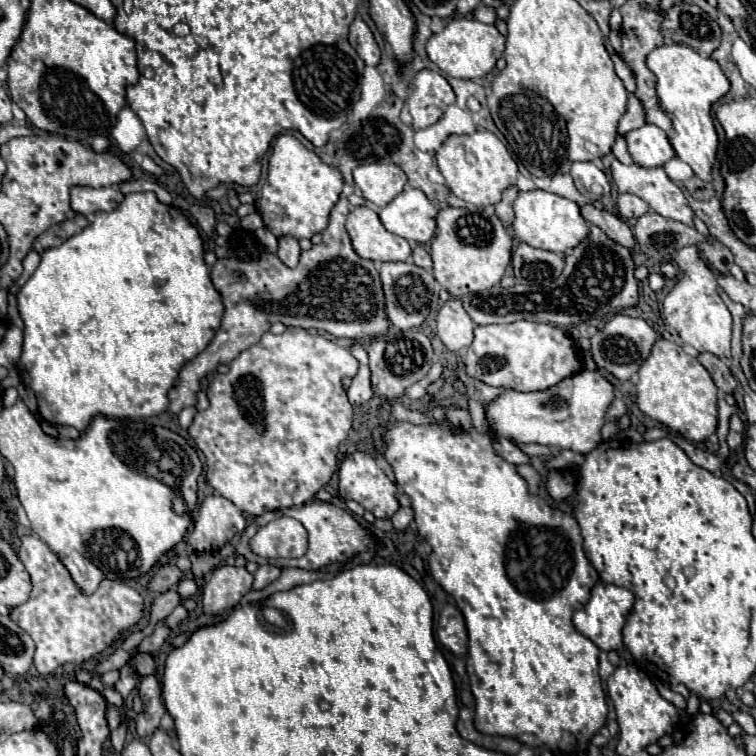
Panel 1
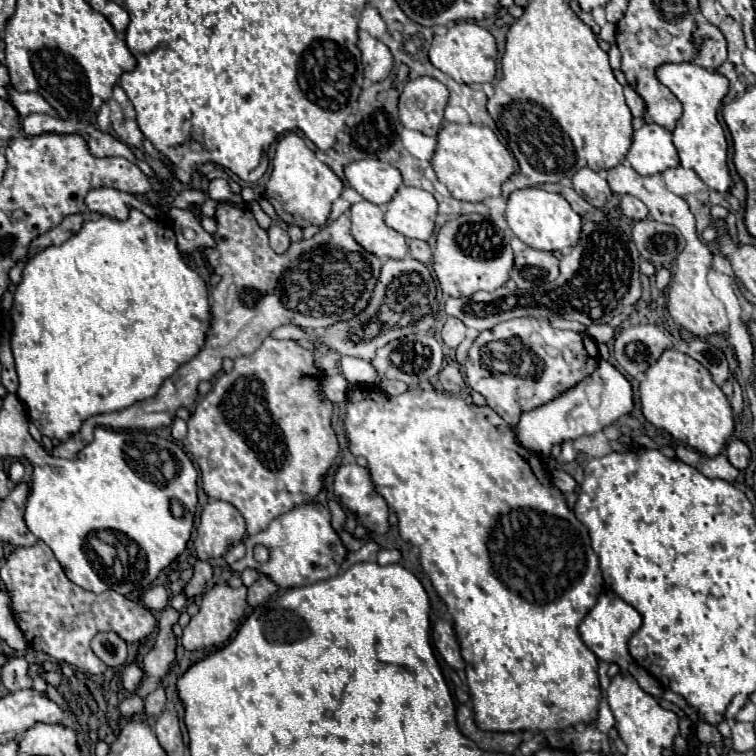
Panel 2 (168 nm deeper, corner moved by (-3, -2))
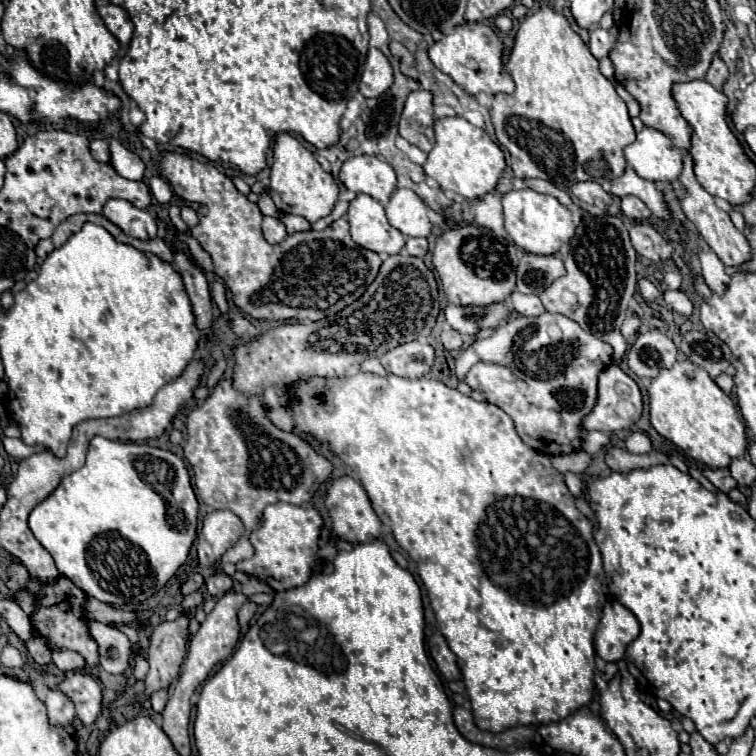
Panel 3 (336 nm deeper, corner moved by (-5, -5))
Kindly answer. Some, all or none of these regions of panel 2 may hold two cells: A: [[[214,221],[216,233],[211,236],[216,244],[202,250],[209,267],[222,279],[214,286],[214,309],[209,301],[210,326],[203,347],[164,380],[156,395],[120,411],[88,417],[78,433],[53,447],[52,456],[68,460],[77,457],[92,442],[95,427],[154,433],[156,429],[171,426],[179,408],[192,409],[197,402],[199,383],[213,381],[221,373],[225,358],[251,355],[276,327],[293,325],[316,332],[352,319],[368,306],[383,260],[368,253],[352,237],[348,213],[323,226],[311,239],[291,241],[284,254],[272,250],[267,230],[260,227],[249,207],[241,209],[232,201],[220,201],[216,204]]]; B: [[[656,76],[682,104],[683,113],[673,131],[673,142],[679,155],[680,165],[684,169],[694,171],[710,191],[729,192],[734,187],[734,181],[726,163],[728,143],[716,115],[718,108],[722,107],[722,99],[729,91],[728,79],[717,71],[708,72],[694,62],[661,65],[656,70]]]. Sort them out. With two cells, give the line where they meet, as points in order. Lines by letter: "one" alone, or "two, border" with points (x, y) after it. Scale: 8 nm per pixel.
A: one
B: one

